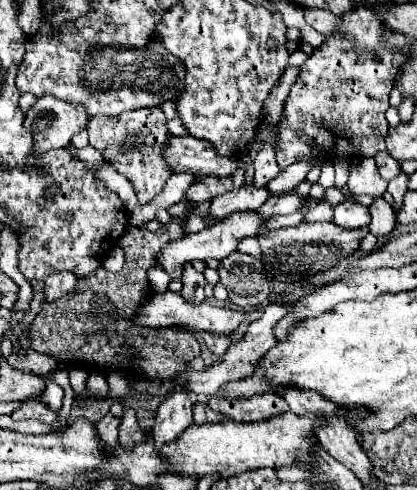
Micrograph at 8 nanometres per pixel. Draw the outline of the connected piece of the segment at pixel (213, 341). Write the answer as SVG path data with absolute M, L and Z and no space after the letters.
M206 336L206 342L208 342L210 352L214 352L220 358L224 358L224 354L230 346L230 338L224 338L224 336Z

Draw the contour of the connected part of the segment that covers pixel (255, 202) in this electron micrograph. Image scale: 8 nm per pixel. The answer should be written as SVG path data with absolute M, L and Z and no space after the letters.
M240 188L240 190L230 190L222 196L216 196L212 200L212 218L224 218L230 212L236 210L256 210L268 200L268 190L266 188Z

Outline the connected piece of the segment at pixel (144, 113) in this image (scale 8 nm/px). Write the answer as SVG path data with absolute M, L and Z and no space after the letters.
M154 106L152 110L130 110L116 118L90 118L88 134L90 144L104 144L100 150L104 160L112 162L112 166L132 182L140 206L152 202L152 198L164 190L166 180L172 176L172 168L164 158L172 134L166 128L166 116L160 106Z

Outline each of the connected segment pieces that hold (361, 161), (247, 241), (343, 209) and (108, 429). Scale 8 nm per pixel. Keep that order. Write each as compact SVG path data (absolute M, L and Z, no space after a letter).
M356 158L352 162L348 188L352 194L382 196L386 192L386 182L380 178L374 158Z
M244 238L244 242L240 242L238 250L240 250L240 252L246 252L246 254L252 254L252 256L256 256L256 258L260 258L260 254L262 254L256 238Z
M346 200L344 204L334 206L332 222L340 228L350 228L350 230L360 228L360 226L366 226L370 222L370 212L366 210L366 206Z
M110 412L98 422L98 430L100 430L100 436L104 438L106 446L116 446L116 442L118 442L118 428L120 428L120 418L116 418Z

